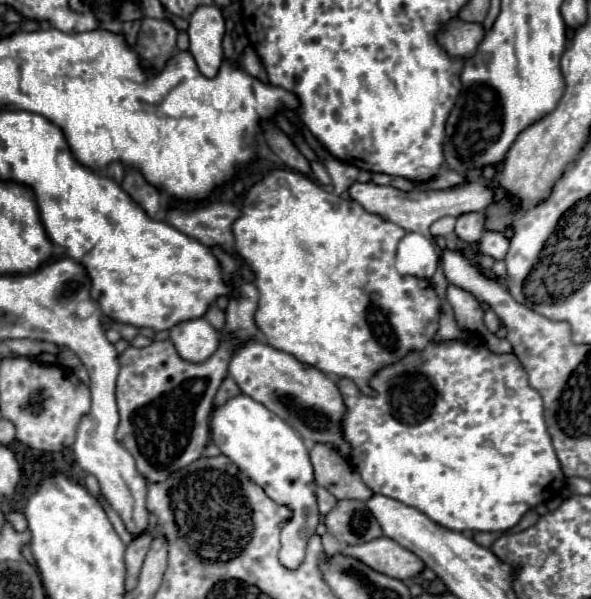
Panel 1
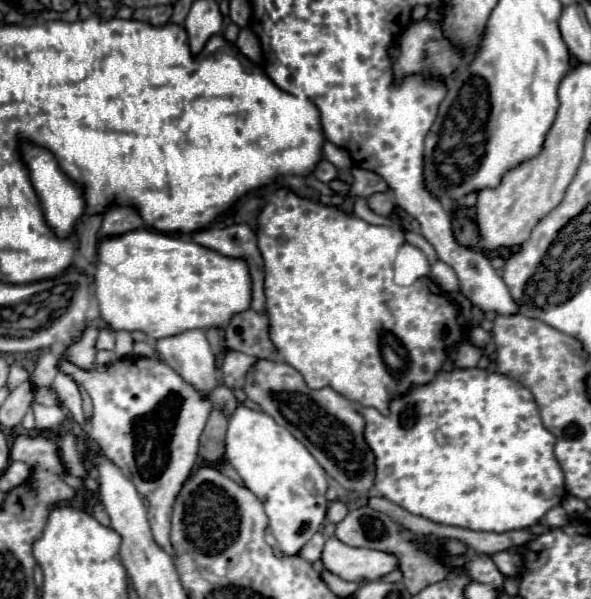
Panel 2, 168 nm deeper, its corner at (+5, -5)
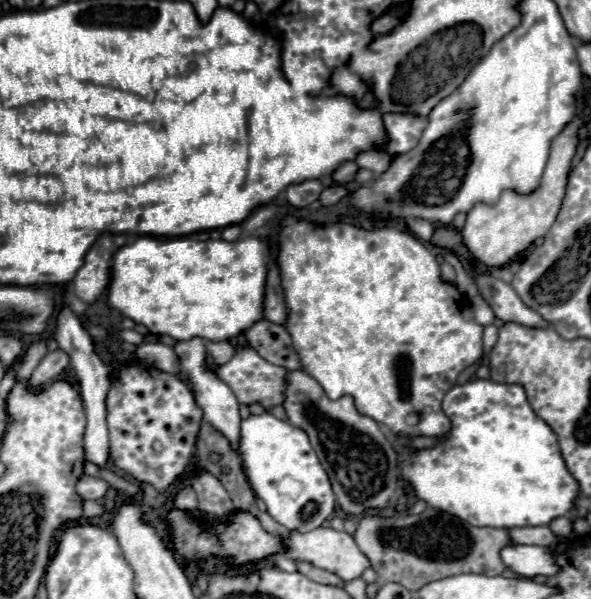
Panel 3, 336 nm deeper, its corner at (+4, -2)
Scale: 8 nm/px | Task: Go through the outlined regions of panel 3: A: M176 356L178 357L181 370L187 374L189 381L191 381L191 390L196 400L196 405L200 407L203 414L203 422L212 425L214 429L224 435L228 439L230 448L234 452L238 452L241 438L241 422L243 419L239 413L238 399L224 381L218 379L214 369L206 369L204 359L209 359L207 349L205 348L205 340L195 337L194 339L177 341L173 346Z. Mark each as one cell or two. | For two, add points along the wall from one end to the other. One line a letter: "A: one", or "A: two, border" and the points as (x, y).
A: one

